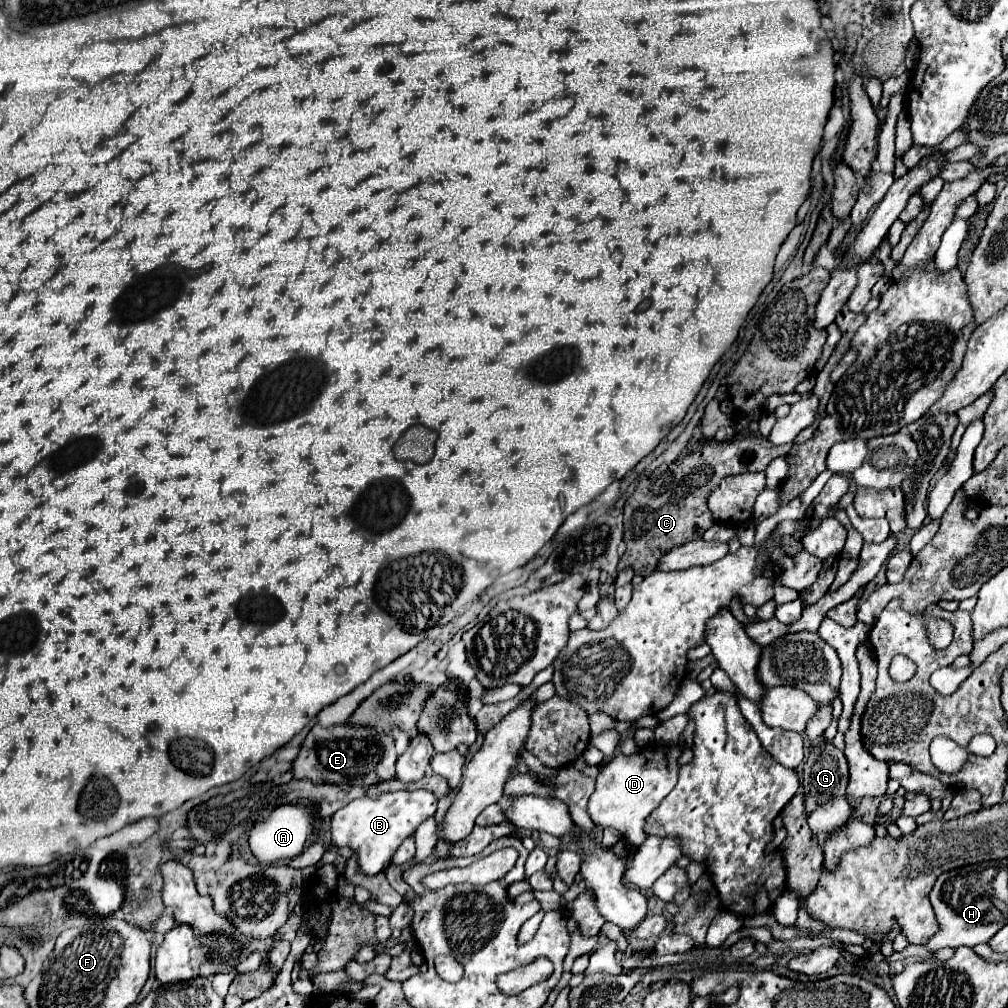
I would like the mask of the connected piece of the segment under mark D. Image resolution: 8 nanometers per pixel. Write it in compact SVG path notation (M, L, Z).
M648 745L634 755L616 755L610 763L604 763L596 777L596 789L590 797L590 817L600 827L616 827L624 841L632 847L640 847L646 839L646 817L662 803L662 799L674 789L680 771L680 749L652 749L660 745Z

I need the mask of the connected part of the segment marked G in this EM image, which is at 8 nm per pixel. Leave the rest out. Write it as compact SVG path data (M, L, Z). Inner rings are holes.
M818 737L818 741L814 741L810 747L810 755L802 769L806 815L810 815L818 805L824 805L838 797L846 797L848 781L850 769L846 763L846 755L832 743Z

